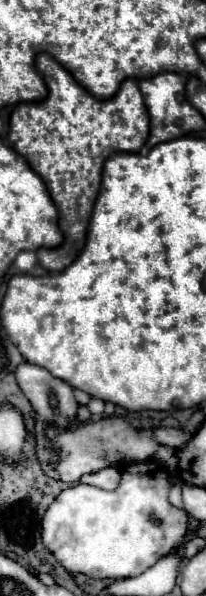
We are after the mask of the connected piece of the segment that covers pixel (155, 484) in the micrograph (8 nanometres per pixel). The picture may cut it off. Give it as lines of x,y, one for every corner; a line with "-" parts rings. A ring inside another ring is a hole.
154,461
132,463
122,471
122,481
116,491
104,491
92,485
76,485
62,491
54,503
48,507
42,519
42,543
54,557
62,563
64,569
72,573
84,573
90,579
118,579
118,577
136,577
150,569
160,557
172,553
184,533
188,531
188,517
182,509
176,509
168,503
168,473
162,465
-
150,515
162,517
162,525
150,523

